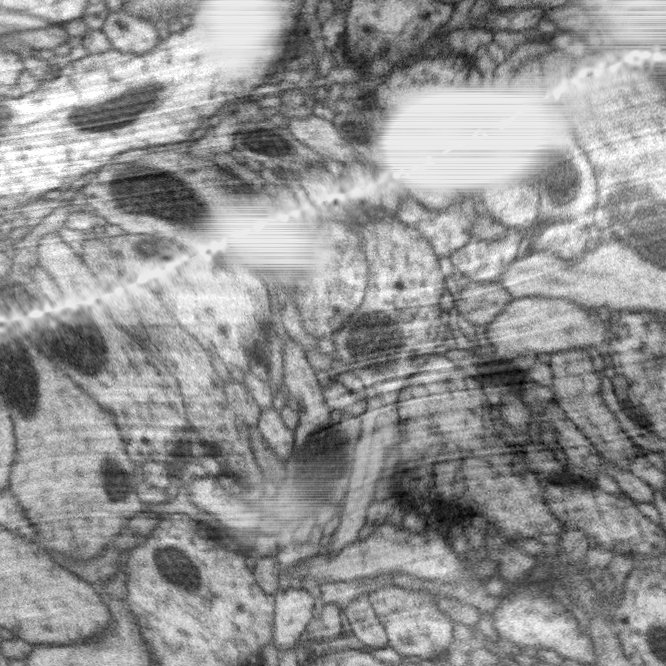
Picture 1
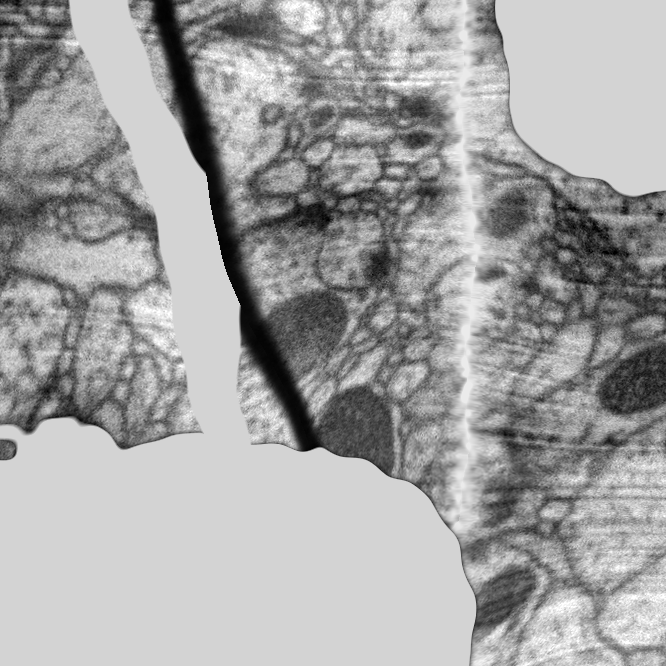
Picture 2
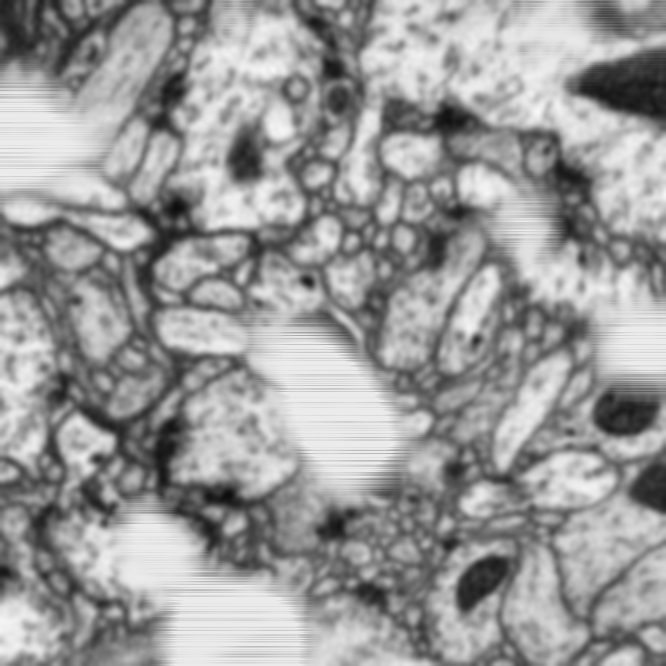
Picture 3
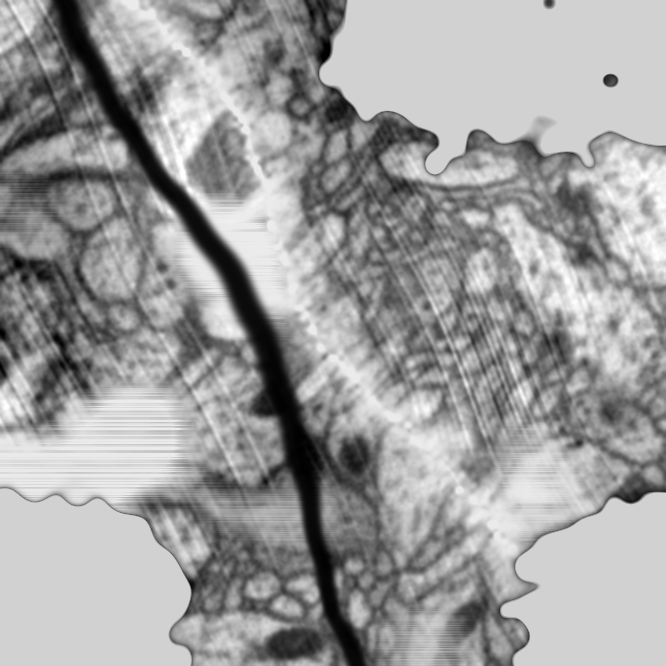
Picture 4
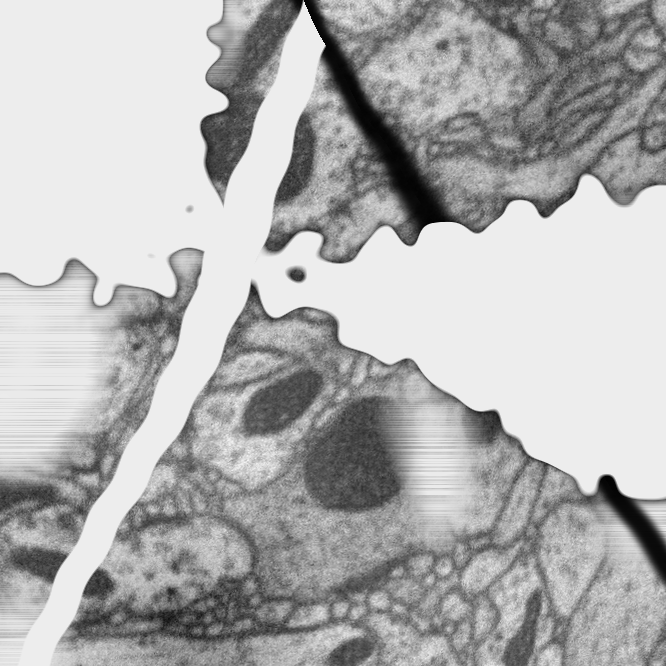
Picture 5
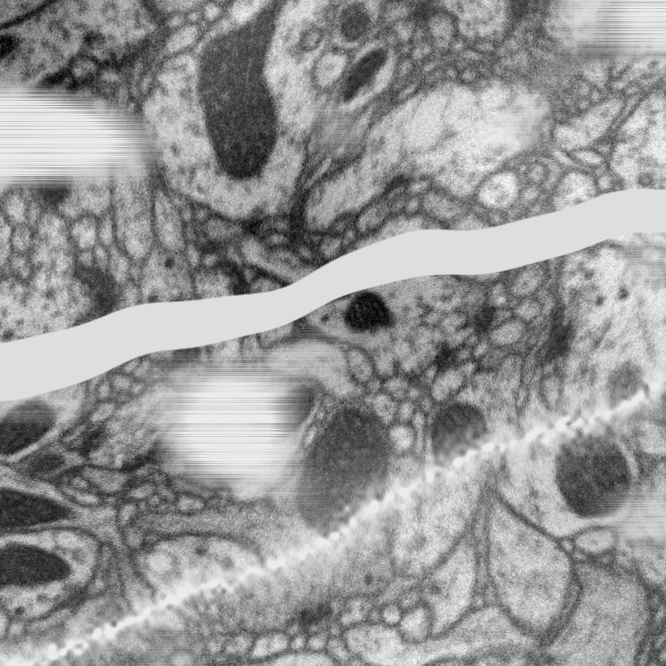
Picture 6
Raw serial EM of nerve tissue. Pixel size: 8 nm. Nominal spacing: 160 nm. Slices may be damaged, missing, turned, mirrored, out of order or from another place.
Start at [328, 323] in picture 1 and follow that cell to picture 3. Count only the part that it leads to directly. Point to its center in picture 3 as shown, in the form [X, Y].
[347, 282]

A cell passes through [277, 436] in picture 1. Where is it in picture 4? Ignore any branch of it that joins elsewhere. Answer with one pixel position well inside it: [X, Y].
[419, 405]

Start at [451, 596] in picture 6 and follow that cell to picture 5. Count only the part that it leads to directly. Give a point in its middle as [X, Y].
[518, 511]

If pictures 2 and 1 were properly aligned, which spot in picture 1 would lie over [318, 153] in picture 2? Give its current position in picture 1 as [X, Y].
[350, 165]

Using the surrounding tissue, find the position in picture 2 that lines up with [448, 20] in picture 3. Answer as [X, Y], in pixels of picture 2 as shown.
[435, 29]

